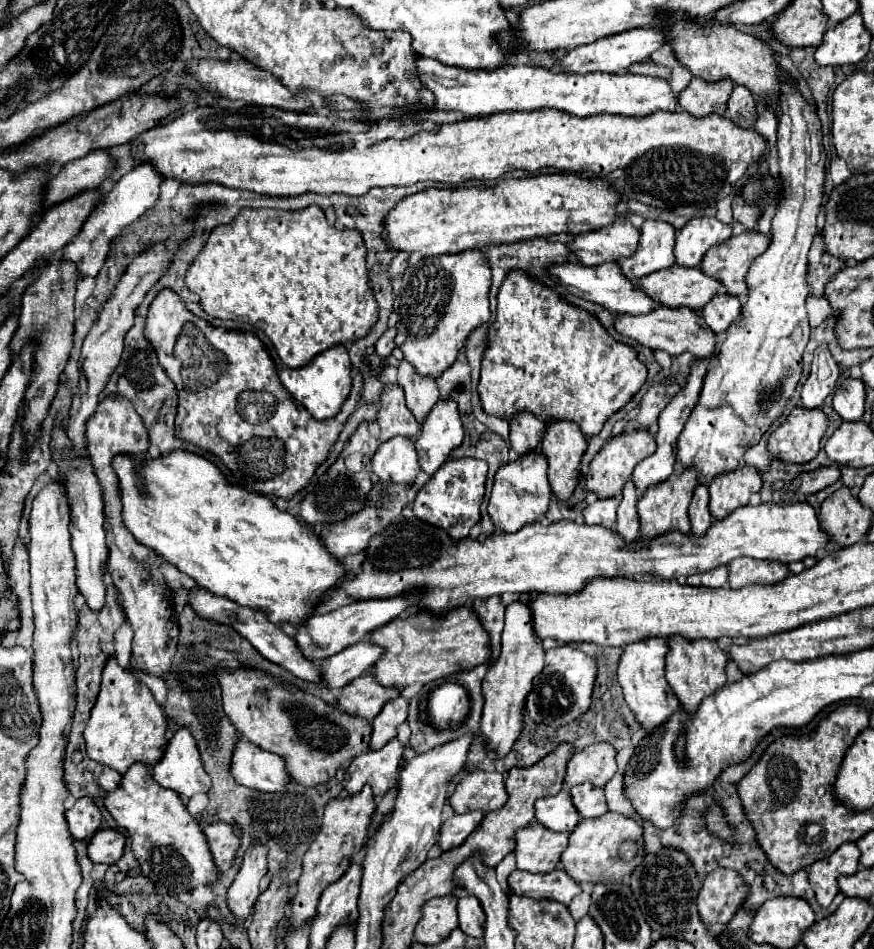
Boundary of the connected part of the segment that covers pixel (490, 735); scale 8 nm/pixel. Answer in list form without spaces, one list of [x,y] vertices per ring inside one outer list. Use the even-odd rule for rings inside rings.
[[[515,601],[505,611],[505,629],[501,635],[501,655],[495,667],[489,669],[483,681],[483,717],[481,717],[481,735],[487,739],[487,747],[499,755],[509,753],[511,745],[517,741],[523,729],[523,705],[525,697],[533,687],[533,679],[543,669],[543,649],[541,641],[533,633],[531,611],[523,601]]]

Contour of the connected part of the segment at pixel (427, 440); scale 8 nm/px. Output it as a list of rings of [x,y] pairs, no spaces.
[[[453,401],[435,403],[435,407],[421,421],[421,435],[415,441],[421,471],[433,475],[461,441],[463,427],[457,405]]]

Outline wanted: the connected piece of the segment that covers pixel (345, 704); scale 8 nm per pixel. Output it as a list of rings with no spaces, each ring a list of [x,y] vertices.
[[[367,673],[367,675],[361,675],[359,679],[353,679],[347,687],[343,687],[335,707],[339,711],[345,711],[347,715],[373,721],[375,715],[381,711],[383,703],[389,699],[395,699],[397,695],[399,695],[399,689],[381,687],[373,679],[373,675]]]

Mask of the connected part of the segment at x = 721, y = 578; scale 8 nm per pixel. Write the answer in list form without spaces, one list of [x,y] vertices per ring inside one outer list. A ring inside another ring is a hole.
[[[721,565],[721,567],[713,569],[713,571],[707,571],[707,573],[691,575],[691,577],[687,577],[687,585],[709,587],[709,589],[725,587],[727,585],[727,565]]]

